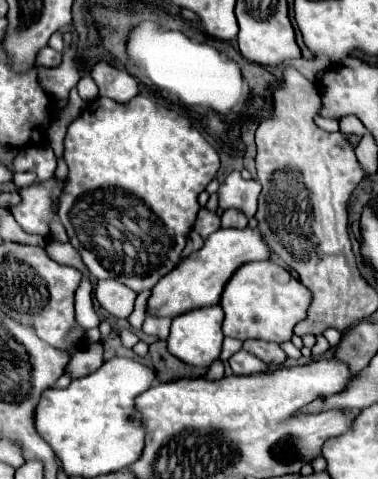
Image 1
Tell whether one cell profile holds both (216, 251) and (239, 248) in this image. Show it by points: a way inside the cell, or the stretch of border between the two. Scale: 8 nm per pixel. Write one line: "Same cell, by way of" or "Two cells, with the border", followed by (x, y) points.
Same cell, by way of (228, 254)

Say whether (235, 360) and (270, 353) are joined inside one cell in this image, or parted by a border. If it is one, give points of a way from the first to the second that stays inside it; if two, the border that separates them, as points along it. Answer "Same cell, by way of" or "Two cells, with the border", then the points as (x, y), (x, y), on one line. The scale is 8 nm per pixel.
Two cells, with the border (242, 349), (257, 356), (257, 358), (261, 359), (262, 363), (265, 363), (269, 368)

